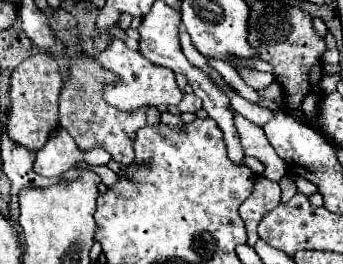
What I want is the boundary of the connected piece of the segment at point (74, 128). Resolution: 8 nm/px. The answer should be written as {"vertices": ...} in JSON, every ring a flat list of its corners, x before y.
{"vertices":[[85,52,73,54,67,64,67,82,59,96,59,124,73,136,79,148,103,148,111,154,111,160,129,166,133,162,135,130,147,124,157,124,161,112,153,106,143,106,143,110,133,110,131,114,115,110,115,106,107,104,107,100,103,98,103,86,107,86,107,82,119,82,119,78,99,68,99,64]]}

